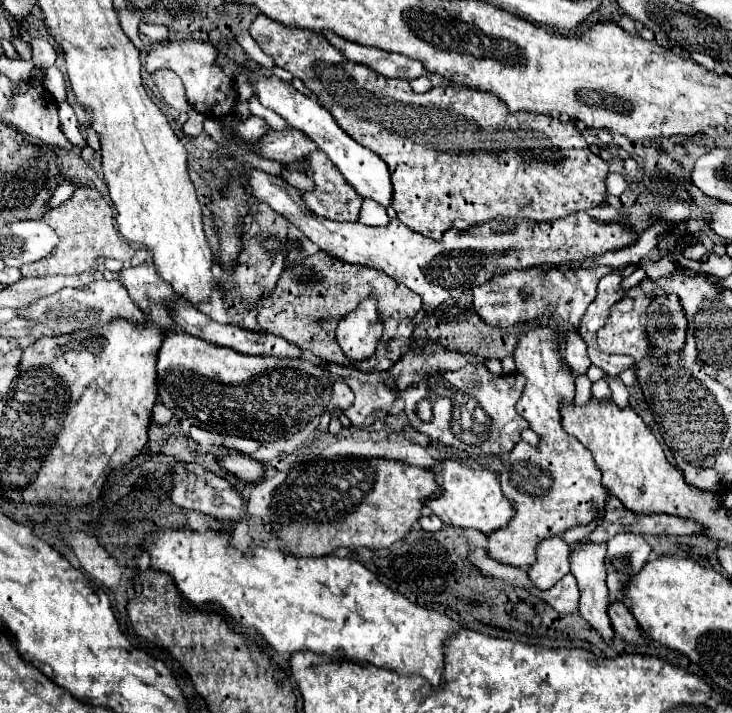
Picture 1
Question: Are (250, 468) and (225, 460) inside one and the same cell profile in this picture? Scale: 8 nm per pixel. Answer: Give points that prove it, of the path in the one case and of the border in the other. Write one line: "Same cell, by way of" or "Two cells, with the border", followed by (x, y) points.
Same cell, by way of (238, 465)

